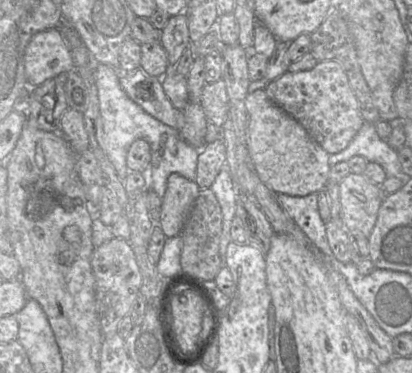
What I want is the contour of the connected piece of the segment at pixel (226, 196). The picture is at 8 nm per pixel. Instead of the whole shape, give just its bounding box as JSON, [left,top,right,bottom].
[209,168,238,262]

